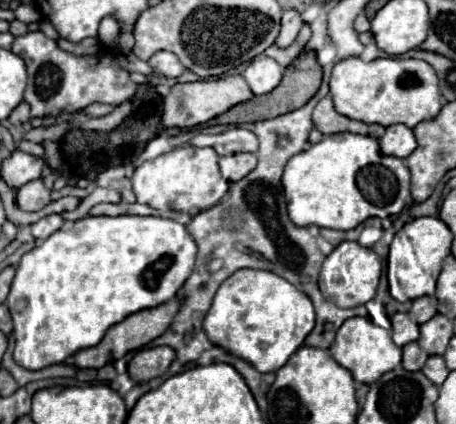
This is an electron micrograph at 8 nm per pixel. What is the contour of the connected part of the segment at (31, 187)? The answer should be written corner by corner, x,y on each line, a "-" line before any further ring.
33,180
17,190
17,206
25,212
37,212
51,202
49,194
51,192
43,186
41,180

